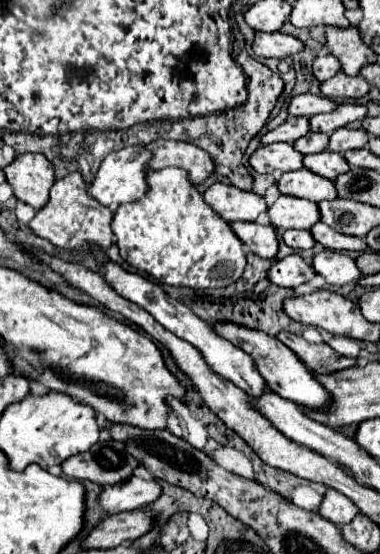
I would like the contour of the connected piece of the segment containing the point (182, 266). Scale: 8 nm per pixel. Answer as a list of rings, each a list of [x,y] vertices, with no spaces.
[[[162,169],[148,173],[148,191],[140,201],[120,205],[114,211],[112,233],[116,235],[116,245],[120,249],[120,257],[132,267],[152,275],[156,281],[174,285],[174,287],[192,287],[192,289],[216,289],[228,287],[238,281],[246,255],[242,251],[242,241],[232,233],[230,225],[222,221],[218,213],[214,213],[202,199],[202,193],[188,181],[188,173],[184,169]]]

